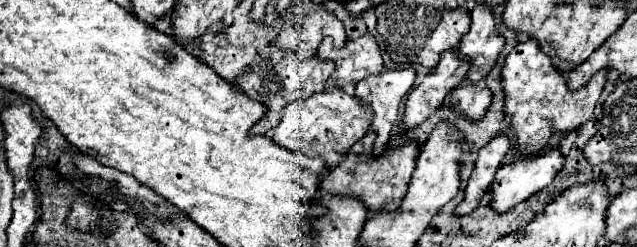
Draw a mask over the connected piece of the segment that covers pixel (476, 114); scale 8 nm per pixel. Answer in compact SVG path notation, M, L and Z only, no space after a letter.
M462 81L452 93L450 93L450 105L466 119L478 121L486 115L490 107L492 93L484 87L480 89L478 85L472 85L468 81Z

